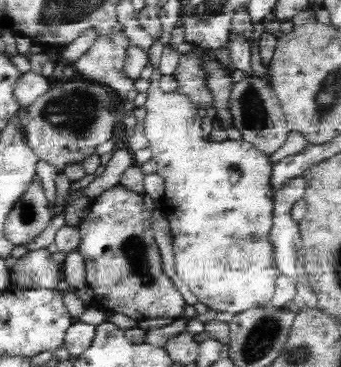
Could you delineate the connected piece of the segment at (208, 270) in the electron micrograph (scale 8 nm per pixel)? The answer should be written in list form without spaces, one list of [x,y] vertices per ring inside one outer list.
[[[155,41],[149,53],[153,64],[145,101],[145,134],[153,159],[157,162],[157,174],[164,181],[164,195],[160,201],[173,237],[175,274],[197,299],[219,313],[243,313],[269,301],[275,295],[275,281],[281,275],[275,261],[275,248],[271,243],[271,227],[274,216],[274,189],[271,182],[275,162],[247,141],[230,140],[211,142],[202,135],[202,117],[197,114],[193,102],[181,93],[163,93],[159,87],[159,73],[163,44]]]

